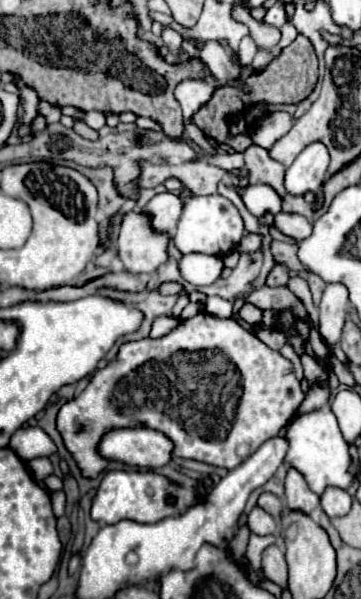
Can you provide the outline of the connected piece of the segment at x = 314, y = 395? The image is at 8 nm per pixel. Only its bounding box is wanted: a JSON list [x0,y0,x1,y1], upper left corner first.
[296,383,330,415]

